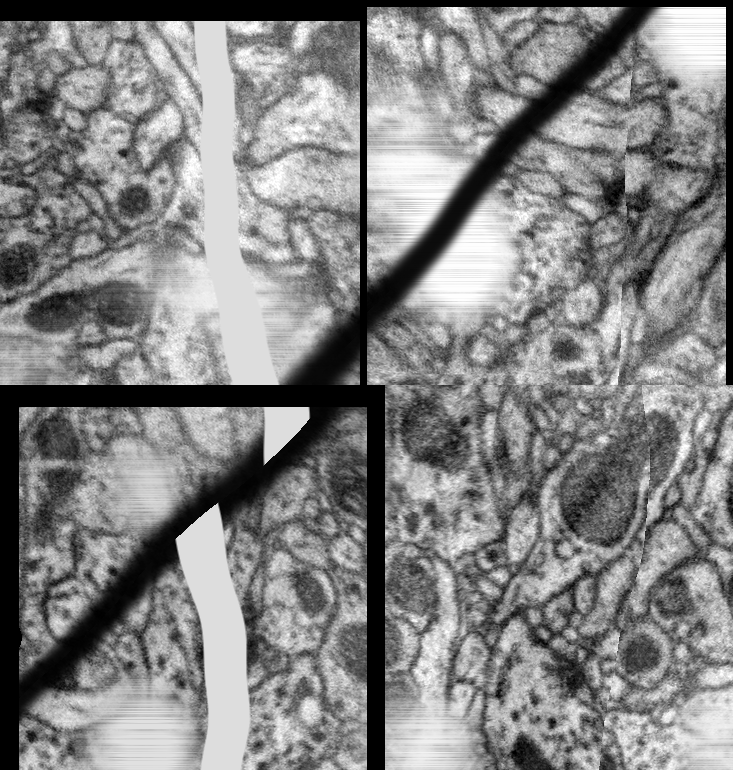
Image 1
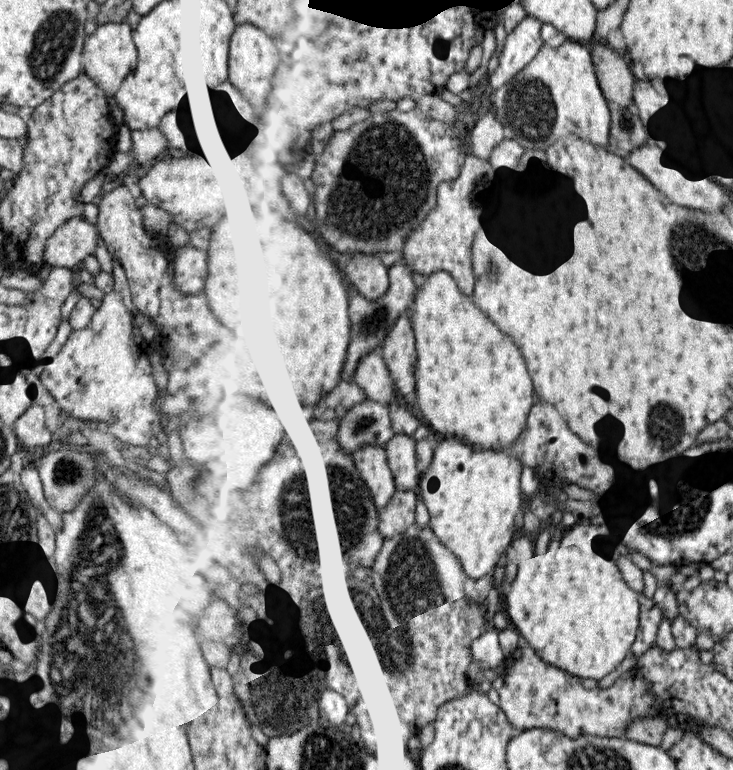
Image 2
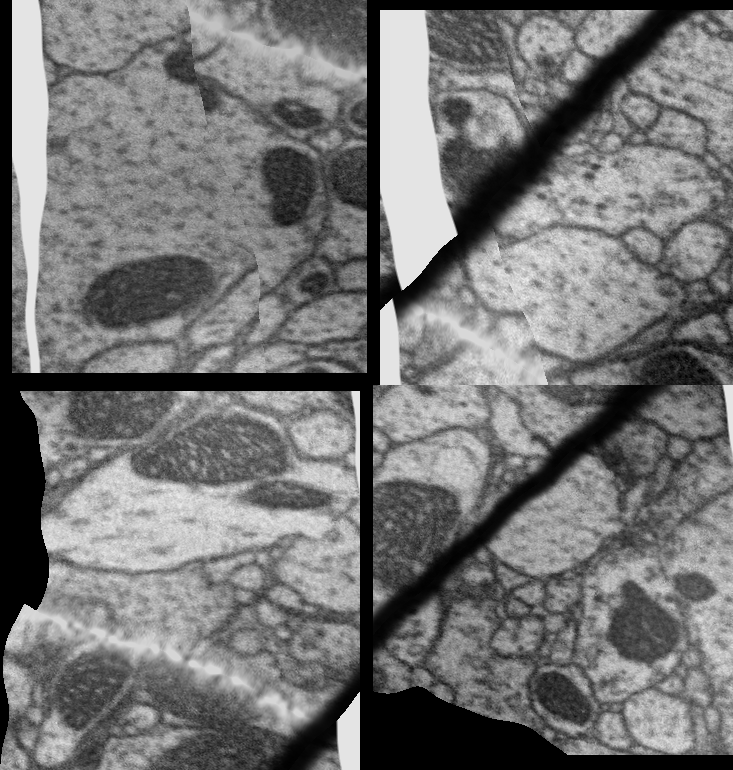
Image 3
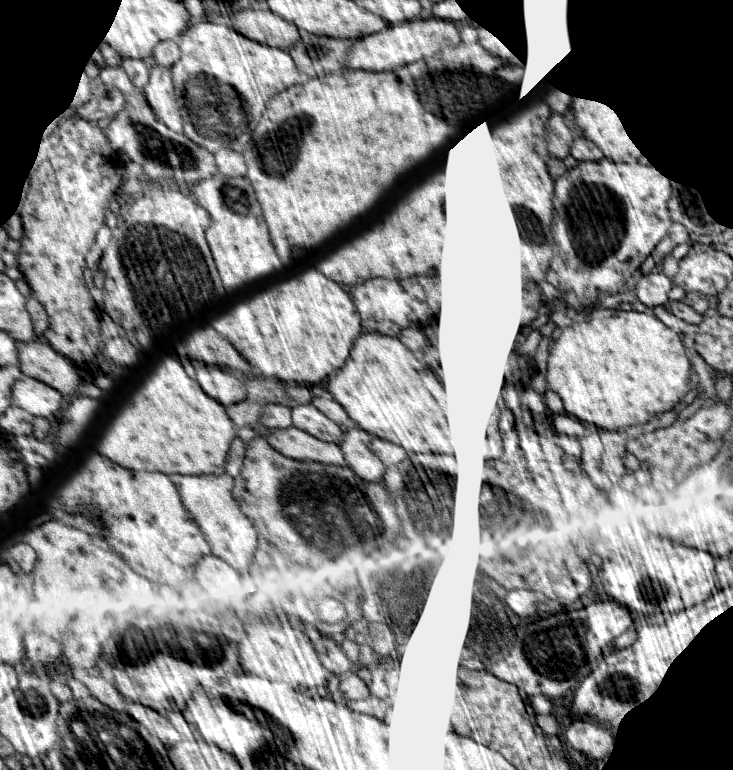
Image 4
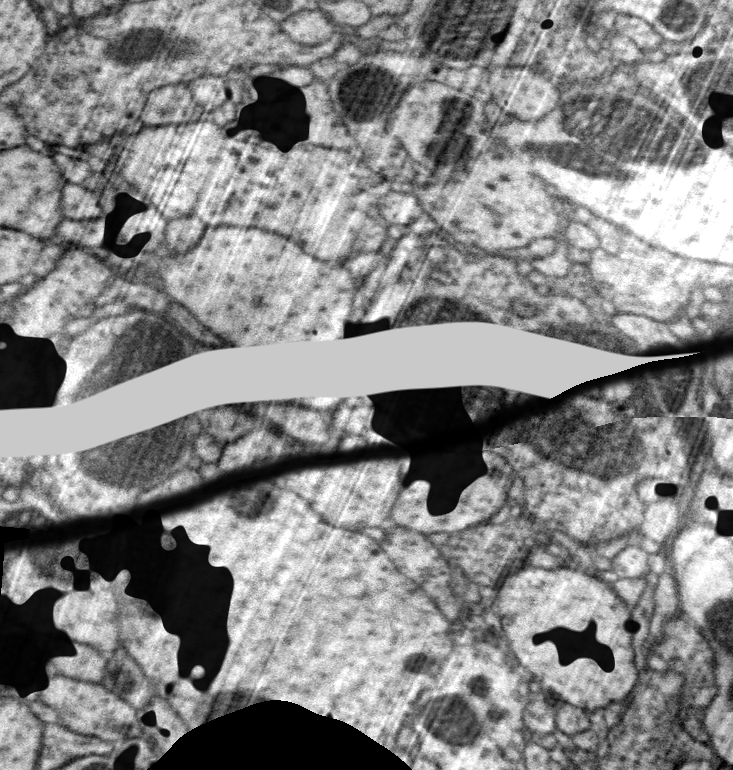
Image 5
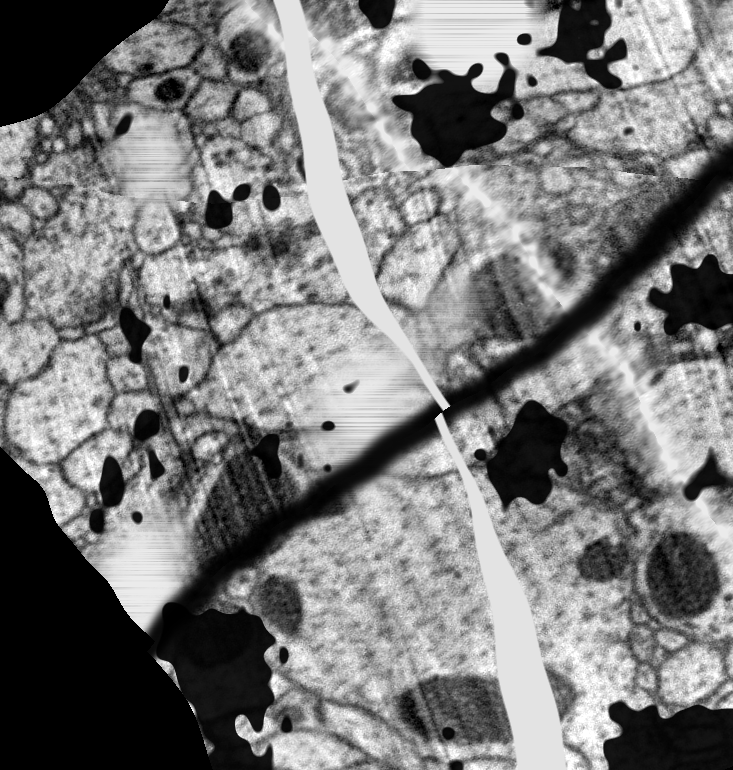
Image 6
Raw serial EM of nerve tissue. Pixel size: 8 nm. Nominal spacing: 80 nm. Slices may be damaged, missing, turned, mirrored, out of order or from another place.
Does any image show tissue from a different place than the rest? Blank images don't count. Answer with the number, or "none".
1

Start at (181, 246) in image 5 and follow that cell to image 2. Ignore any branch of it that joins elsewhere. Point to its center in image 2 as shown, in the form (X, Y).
(189, 268)

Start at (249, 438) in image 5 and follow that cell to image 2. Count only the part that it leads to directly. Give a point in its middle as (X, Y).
(398, 348)

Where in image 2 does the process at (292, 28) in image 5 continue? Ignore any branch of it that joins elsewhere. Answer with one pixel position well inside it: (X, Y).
(12, 399)

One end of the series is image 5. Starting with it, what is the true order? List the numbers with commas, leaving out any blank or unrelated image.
5, 3, 4, 6, 2

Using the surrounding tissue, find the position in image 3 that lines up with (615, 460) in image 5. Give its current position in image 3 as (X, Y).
(566, 389)

